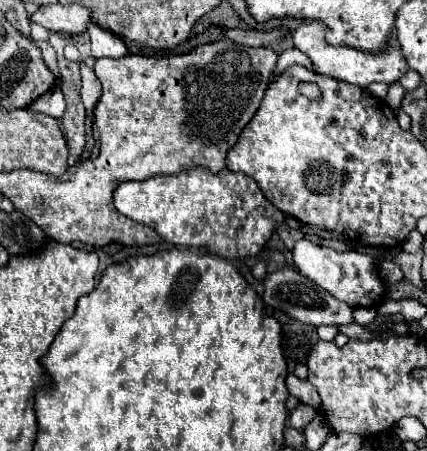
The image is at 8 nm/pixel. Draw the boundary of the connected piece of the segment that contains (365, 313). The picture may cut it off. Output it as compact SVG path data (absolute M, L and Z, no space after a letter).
M356 308L356 310L354 310L354 320L356 320L358 324L362 324L362 326L372 324L374 318L376 318L376 310L374 310L374 308Z

